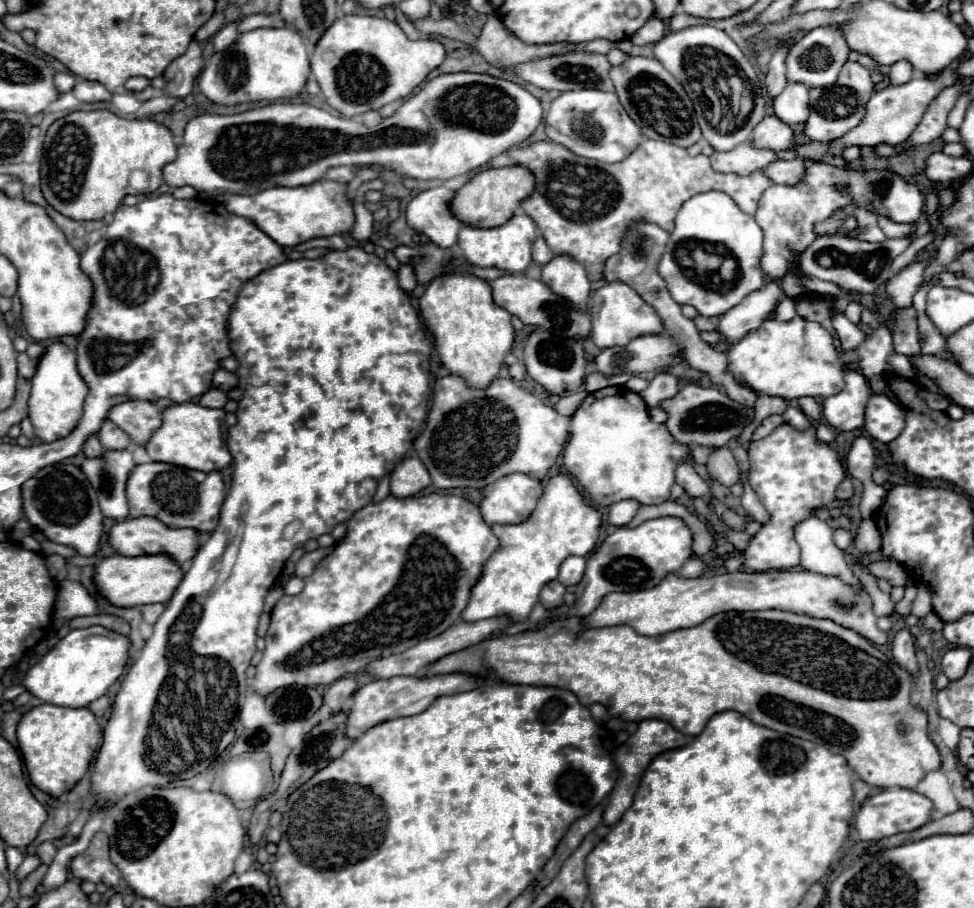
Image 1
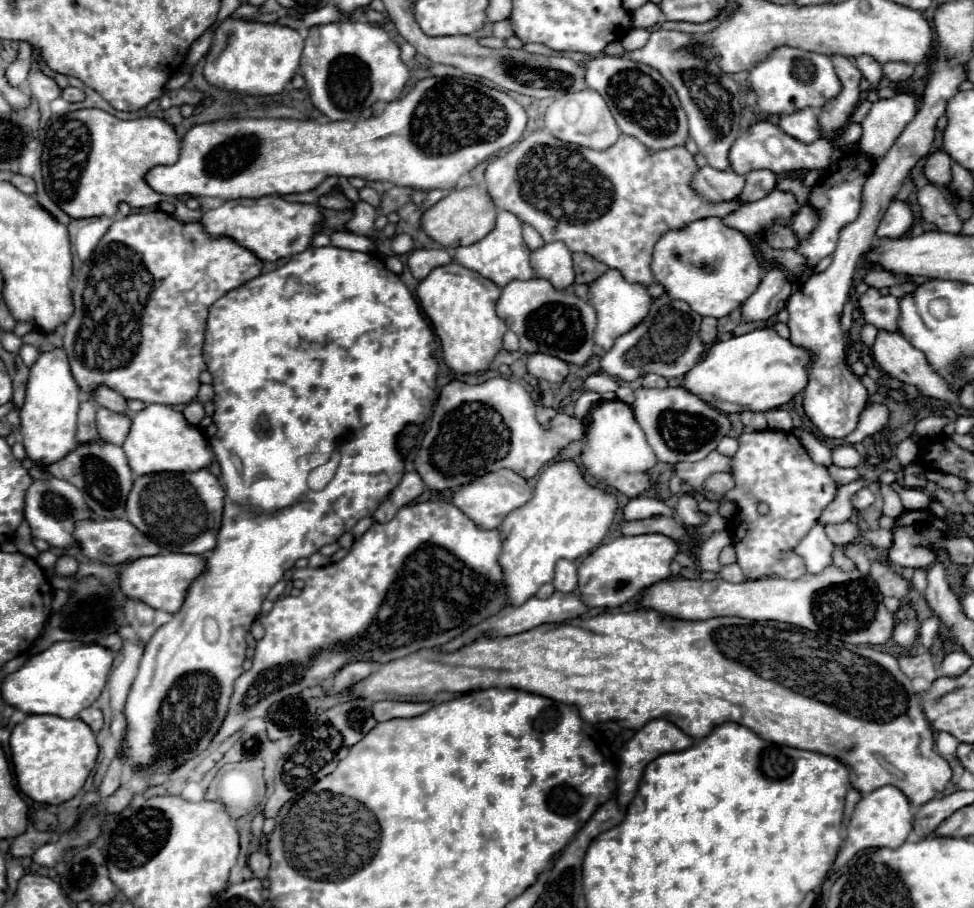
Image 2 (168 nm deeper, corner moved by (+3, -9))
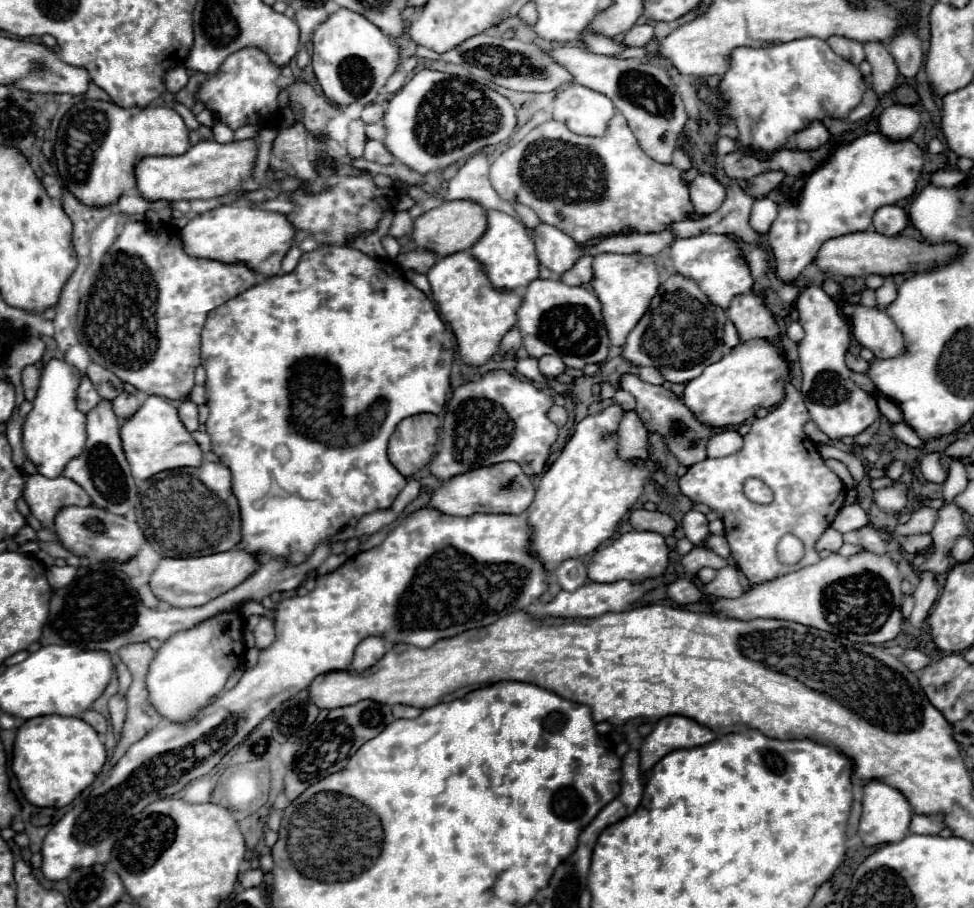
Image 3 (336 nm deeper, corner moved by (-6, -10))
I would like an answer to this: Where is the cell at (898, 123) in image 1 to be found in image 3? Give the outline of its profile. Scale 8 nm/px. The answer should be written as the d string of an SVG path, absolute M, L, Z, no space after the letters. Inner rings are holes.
M891 105L879 117L879 129L889 139L909 139L919 129L919 113L909 105Z

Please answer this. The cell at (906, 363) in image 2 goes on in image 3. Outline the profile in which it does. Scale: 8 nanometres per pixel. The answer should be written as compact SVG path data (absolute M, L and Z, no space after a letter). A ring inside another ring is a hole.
M841 303L841 313L849 319L853 337L861 347L873 351L875 357L889 359L905 351L903 335L895 323L877 307L865 307L859 303Z

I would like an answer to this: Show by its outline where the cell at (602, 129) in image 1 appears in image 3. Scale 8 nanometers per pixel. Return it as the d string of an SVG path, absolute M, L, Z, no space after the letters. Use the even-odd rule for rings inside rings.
M571 83L557 91L553 119L565 123L577 135L603 135L613 115L613 101L593 89Z

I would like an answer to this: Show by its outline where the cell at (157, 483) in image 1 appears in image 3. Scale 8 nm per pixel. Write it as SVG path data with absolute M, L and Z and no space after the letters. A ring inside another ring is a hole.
M203 461L203 465L199 467L165 471L147 479L139 491L139 503L135 507L135 513L137 525L145 533L147 541L163 557L203 557L235 549L241 543L239 503L231 491L231 471L223 463Z

